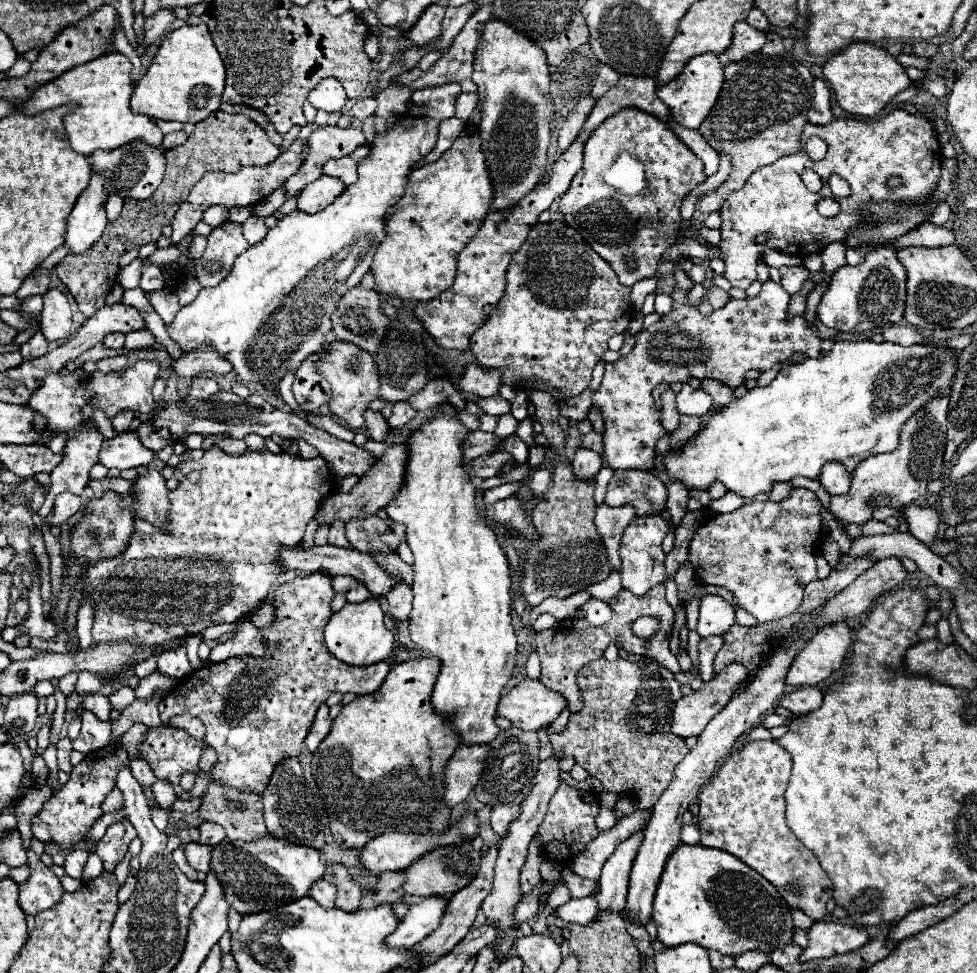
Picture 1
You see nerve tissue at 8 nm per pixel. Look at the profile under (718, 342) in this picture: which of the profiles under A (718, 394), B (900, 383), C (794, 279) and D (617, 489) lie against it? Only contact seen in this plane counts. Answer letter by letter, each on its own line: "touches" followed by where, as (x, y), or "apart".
A: touches (720, 382)
B: touches (813, 357)
C: touches (784, 289)
D: touches (634, 469)

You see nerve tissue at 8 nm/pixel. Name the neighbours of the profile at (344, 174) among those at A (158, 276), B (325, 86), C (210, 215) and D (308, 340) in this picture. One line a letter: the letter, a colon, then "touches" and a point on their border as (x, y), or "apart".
A: apart
B: apart
C: apart
D: touches (357, 164)

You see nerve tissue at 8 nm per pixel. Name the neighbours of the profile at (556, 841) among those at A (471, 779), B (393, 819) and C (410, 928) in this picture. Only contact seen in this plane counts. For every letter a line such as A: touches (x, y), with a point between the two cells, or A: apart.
A: apart
B: apart
C: apart

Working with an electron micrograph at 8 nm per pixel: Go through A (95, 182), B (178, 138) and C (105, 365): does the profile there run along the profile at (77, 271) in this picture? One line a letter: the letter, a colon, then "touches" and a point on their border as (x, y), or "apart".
A: touches (92, 245)
B: touches (180, 145)
C: apart

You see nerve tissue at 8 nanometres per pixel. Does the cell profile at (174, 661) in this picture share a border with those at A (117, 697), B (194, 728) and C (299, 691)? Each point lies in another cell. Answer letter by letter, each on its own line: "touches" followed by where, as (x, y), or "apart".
A: apart
B: apart
C: touches (185, 676)

